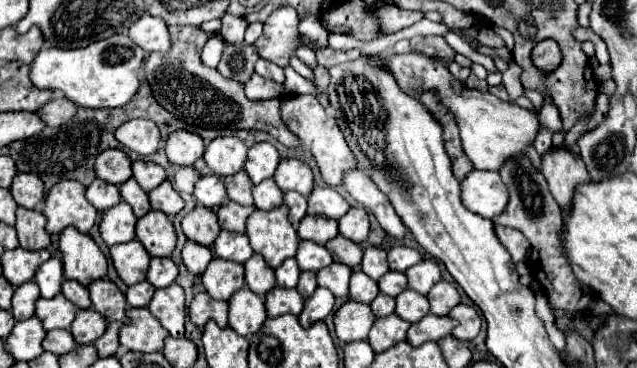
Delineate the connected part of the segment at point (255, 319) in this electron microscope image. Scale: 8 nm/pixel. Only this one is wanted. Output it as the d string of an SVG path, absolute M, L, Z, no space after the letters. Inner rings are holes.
M242 288L232 296L230 300L230 316L228 322L230 326L240 334L240 336L250 336L256 334L266 320L266 308L264 300L254 294L250 288Z

